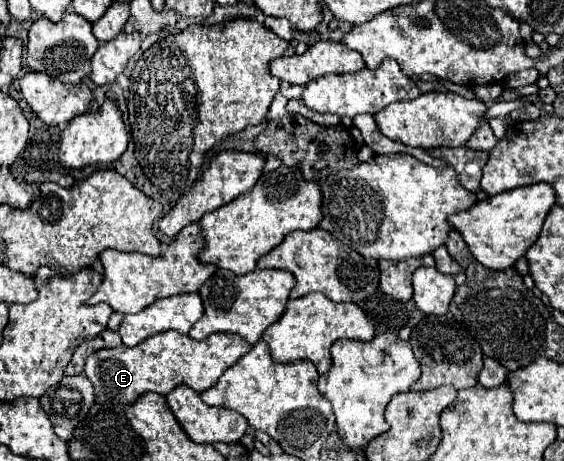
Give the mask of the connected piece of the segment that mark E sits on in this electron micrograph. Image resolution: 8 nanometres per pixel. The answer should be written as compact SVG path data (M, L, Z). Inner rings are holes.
M167 331L147 337L135 347L99 349L87 357L85 375L95 387L95 403L133 403L147 391L167 395L177 385L189 385L201 393L213 387L221 373L249 349L251 345L241 341L241 337L233 337L233 333L211 333L205 341L193 341L189 335Z

